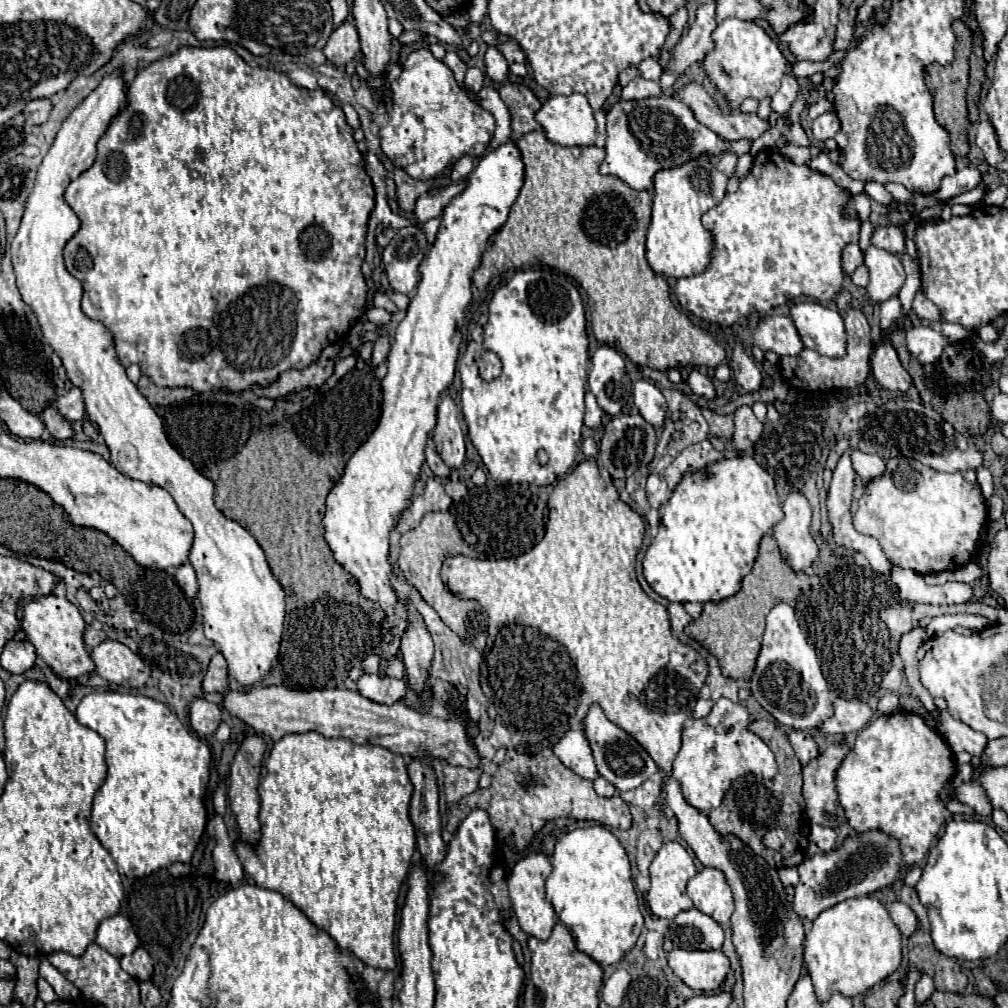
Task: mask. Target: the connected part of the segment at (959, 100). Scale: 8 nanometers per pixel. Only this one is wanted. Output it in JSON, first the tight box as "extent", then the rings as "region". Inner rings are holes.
{"extent":[925,20,971,156],"region":[[[961,20],[953,22],[953,32],[957,36],[955,42],[955,60],[949,66],[938,63],[930,64],[925,69],[925,83],[933,94],[933,108],[937,122],[949,132],[951,150],[955,156],[967,156],[967,106],[965,106],[965,92],[967,92],[967,76],[969,76],[969,54],[971,54],[971,30]]]}

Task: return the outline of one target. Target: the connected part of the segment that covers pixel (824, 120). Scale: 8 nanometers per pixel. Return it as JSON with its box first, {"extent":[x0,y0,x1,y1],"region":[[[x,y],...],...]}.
{"extent":[813,112,839,142],"region":[[[827,112],[813,122],[813,136],[819,142],[833,138],[837,130],[839,130],[839,118],[835,116],[835,112]]]}

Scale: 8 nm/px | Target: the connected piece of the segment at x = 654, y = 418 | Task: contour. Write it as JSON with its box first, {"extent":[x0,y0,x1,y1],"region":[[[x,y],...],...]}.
{"extent":[633,378,667,428],"region":[[[645,378],[637,380],[633,384],[633,398],[635,398],[635,406],[639,408],[641,416],[649,424],[653,424],[655,428],[663,426],[663,418],[665,418],[665,412],[667,412],[667,402],[665,402],[661,390],[653,382],[649,382]]]}

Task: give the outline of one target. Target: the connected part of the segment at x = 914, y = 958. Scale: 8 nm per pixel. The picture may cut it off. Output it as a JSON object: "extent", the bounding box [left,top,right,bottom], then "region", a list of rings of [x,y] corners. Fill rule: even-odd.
{"extent":[899,886,967,992],"region":[[[903,886],[899,900],[909,904],[917,918],[919,918],[919,930],[909,938],[909,962],[911,966],[919,966],[925,974],[931,974],[935,980],[937,990],[945,992],[963,992],[967,986],[967,976],[961,972],[959,964],[941,954],[933,940],[931,940],[931,924],[927,918],[927,908],[919,902],[919,896],[913,886]]]}

